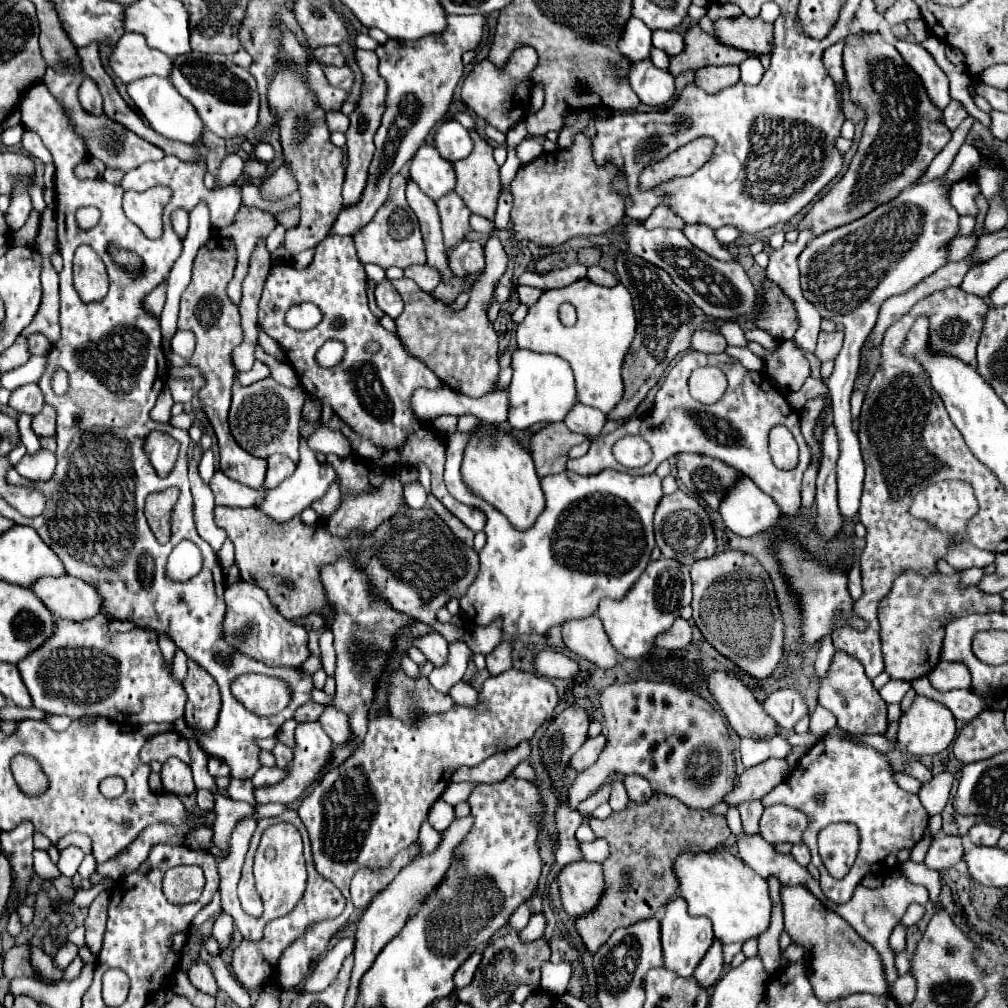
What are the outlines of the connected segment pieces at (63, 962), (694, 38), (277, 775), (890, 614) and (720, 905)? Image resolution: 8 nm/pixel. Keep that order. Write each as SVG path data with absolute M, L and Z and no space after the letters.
M67 941L56 954L56 965L58 965L61 969L65 969L78 955L78 950L79 949L76 945Z
M700 27L686 31L686 47L680 55L670 59L670 73L678 77L686 69L700 69L706 65L740 65L748 57L746 51L720 45L712 35L704 33Z
M262 767L256 771L256 775L252 777L252 783L254 787L262 787L262 785L270 785L270 783L276 783L282 779L282 775L286 773L286 769L278 769L278 767Z
M914 571L896 577L892 591L882 599L878 607L886 673L892 679L902 679L902 681L914 681L930 673L940 661L940 647L942 647L946 625L956 617L978 613L982 607L978 601L980 595L990 599L986 605L988 611L1000 611L1004 603L1000 595L988 595L978 591L976 587L960 589L960 571L952 577L946 577L942 573L920 577Z
M714 849L698 855L684 851L676 859L674 867L680 881L678 893L688 901L690 915L708 917L714 925L716 939L722 943L744 943L760 937L770 927L772 899L768 883L726 849Z

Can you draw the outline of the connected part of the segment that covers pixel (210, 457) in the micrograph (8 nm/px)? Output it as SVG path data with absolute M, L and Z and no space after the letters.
M206 451L206 453L204 453L198 469L200 469L202 481L204 481L204 483L210 483L212 475L214 475L214 471L216 471L216 467L214 467L214 453L212 453L212 451Z

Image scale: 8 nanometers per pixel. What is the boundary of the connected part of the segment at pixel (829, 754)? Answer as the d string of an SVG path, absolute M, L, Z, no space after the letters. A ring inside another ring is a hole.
M836 735L822 737L810 751L806 751L800 757L794 771L780 785L776 785L766 797L762 797L764 807L778 803L800 809L804 815L808 815L810 825L808 831L804 831L802 841L808 845L812 853L812 863L820 871L820 885L826 897L836 903L846 903L864 875L890 873L898 865L898 851L912 849L924 837L930 821L930 815L920 805L920 799L912 793L906 793L894 783L892 767L888 765L882 753L866 745L856 745L854 741ZM818 793L824 795L822 805L814 801ZM842 821L858 825L862 841L854 867L844 879L838 881L822 865L816 847L816 835L826 825L842 823Z

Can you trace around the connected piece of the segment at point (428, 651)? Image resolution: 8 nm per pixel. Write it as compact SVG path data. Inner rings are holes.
M440 633L426 635L426 637L418 639L414 645L434 663L434 667L442 667L448 659L448 643L444 641L444 637Z

